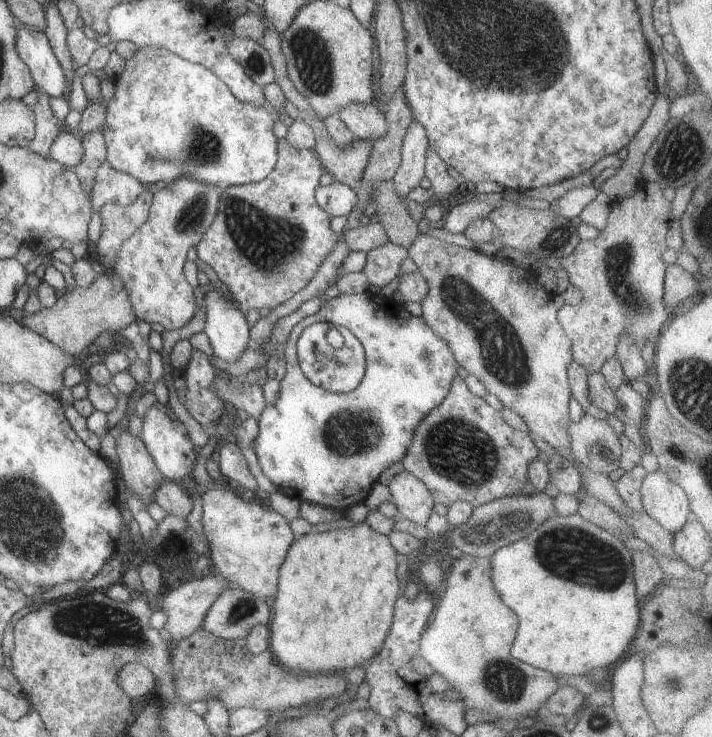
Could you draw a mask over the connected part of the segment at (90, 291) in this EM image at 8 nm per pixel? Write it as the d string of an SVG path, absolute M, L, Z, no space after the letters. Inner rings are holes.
M100 271L94 282L87 287L74 287L59 294L53 307L43 307L39 312L23 318L23 325L53 342L62 352L83 358L91 345L104 333L118 333L136 322L129 292L118 275L112 271Z

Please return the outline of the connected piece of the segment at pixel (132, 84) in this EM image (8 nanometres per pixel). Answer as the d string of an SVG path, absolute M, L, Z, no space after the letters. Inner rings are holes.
M151 46L139 47L134 57L126 61L124 70L114 78L114 83L116 92L114 92L112 98L105 102L106 118L102 130L107 148L107 161L114 170L133 176L142 184L150 184L152 188L159 187L160 185L166 186L178 177L186 175L190 175L196 180L207 182L209 185L228 188L229 186L261 181L267 177L267 174L270 174L271 170L275 169L279 156L278 139L274 134L273 124L279 118L279 114L284 106L276 108L276 106L266 102L261 107L257 107L253 104L239 101L230 92L229 86L226 86L225 82L222 82L216 74L205 66L184 60L166 49L157 49Z

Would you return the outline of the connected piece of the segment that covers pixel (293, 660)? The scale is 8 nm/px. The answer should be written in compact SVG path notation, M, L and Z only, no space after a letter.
M360 522L352 529L332 530L325 533L320 533L316 529L313 529L308 534L297 536L295 541L290 545L286 560L280 567L278 590L270 608L270 620L266 624L269 628L268 649L278 664L285 666L291 671L298 671L300 673L326 673L327 675L346 674L357 666L370 664L373 658L383 649L386 637L392 626L395 602L400 595L404 594L403 587L400 586L400 580L396 575L396 567L398 566L396 555L397 552L389 542L388 536L381 535L372 530L366 522Z

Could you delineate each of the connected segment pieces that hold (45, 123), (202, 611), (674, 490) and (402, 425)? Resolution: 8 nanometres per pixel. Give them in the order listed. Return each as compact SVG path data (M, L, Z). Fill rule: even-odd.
M38 87L36 90L40 98L33 108L35 112L35 137L30 142L28 150L43 157L49 157L52 143L61 133L64 125L60 122L50 106L51 96L42 93Z
M213 573L165 592L166 598L161 599L159 609L168 615L164 628L171 634L170 642L182 640L198 630L219 594L230 588L233 587L224 577Z
M658 470L647 473L641 484L644 512L671 534L678 532L691 517L690 500L680 484Z
M364 291L353 295L341 294L327 300L318 312L296 324L288 337L285 349L287 372L280 382L280 394L273 405L267 404L263 410L258 420L259 433L254 440L258 462L264 474L280 492L300 501L339 511L364 503L380 474L405 457L416 426L449 393L459 367L452 352L447 342L422 317L412 315L402 304L392 303L392 297ZM323 322L348 327L365 348L365 375L352 392L331 393L317 387L300 368L297 357L298 337L306 327Z

